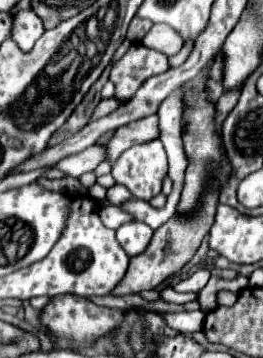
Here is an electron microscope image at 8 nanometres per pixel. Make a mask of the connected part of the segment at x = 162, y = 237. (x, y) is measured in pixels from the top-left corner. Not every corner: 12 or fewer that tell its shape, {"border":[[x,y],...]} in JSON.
{"border":[[218,190],[198,216],[160,226],[130,258],[116,296],[156,290],[194,256],[212,226]]}

